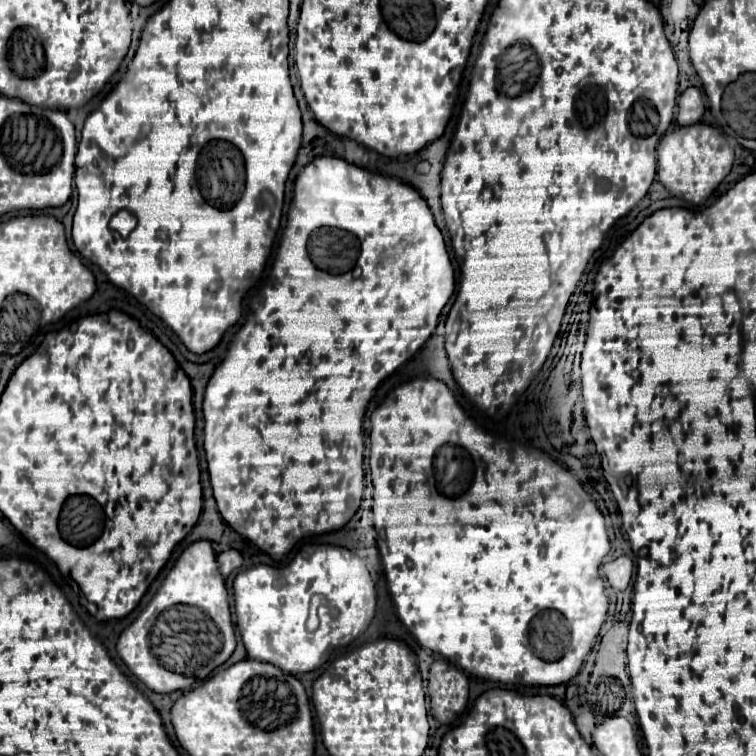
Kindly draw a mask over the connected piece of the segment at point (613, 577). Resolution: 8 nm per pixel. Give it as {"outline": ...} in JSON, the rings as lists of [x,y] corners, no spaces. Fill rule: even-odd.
{"outline":[[[622,555],[622,557],[616,557],[616,559],[608,561],[608,563],[604,563],[602,569],[604,569],[604,575],[606,575],[606,579],[610,581],[610,585],[612,585],[616,591],[624,591],[624,589],[630,585],[634,563],[632,563],[630,557]]]}

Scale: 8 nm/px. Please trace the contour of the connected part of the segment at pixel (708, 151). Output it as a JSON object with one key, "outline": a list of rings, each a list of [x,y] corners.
{"outline":[[[696,123],[690,127],[676,127],[666,133],[658,143],[658,181],[676,197],[692,205],[700,205],[730,173],[734,163],[734,149],[728,147],[726,137],[706,125]]]}

